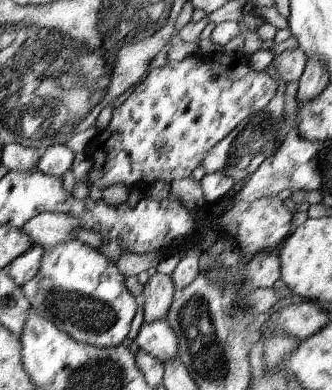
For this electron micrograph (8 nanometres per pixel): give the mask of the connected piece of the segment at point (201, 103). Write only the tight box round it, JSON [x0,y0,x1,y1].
[82,54,281,189]

